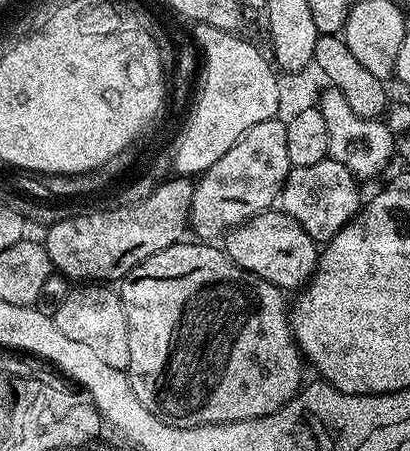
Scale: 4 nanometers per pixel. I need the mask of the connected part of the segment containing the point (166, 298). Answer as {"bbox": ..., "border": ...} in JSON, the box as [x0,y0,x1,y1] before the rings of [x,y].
{"bbox":[118,243,306,429],"border":[[[177,243],[150,255],[150,259],[138,263],[138,267],[130,270],[118,285],[118,294],[121,303],[124,305],[125,317],[128,320],[130,361],[126,372],[134,395],[138,395],[142,407],[150,410],[160,422],[183,429],[193,429],[203,425],[225,425],[231,421],[249,421],[278,411],[287,401],[292,400],[300,392],[302,382],[305,380],[304,365],[306,369],[305,358],[301,354],[300,346],[296,343],[294,321],[290,316],[290,305],[289,302],[288,305],[284,302],[285,290],[258,275],[246,272],[242,267],[238,267],[228,258],[228,254],[223,248],[217,247],[215,249],[212,246],[215,244],[184,244]]]}

